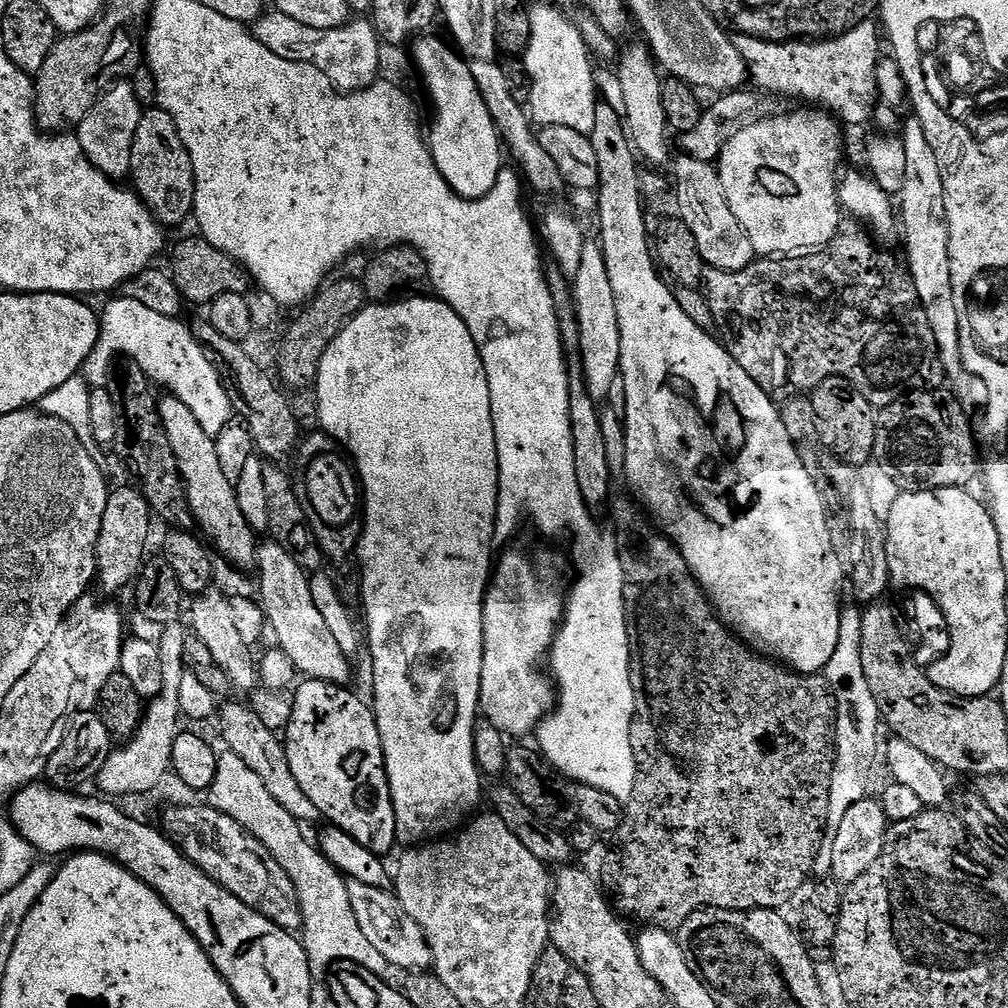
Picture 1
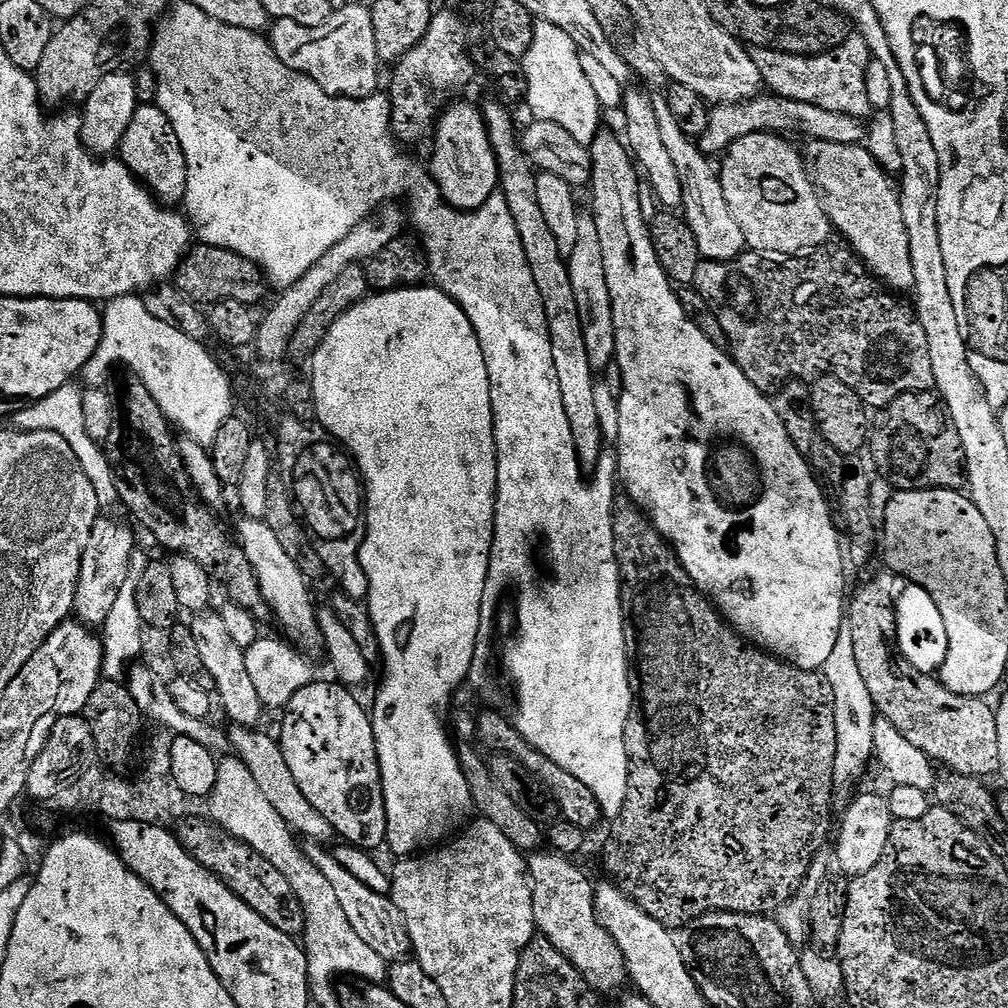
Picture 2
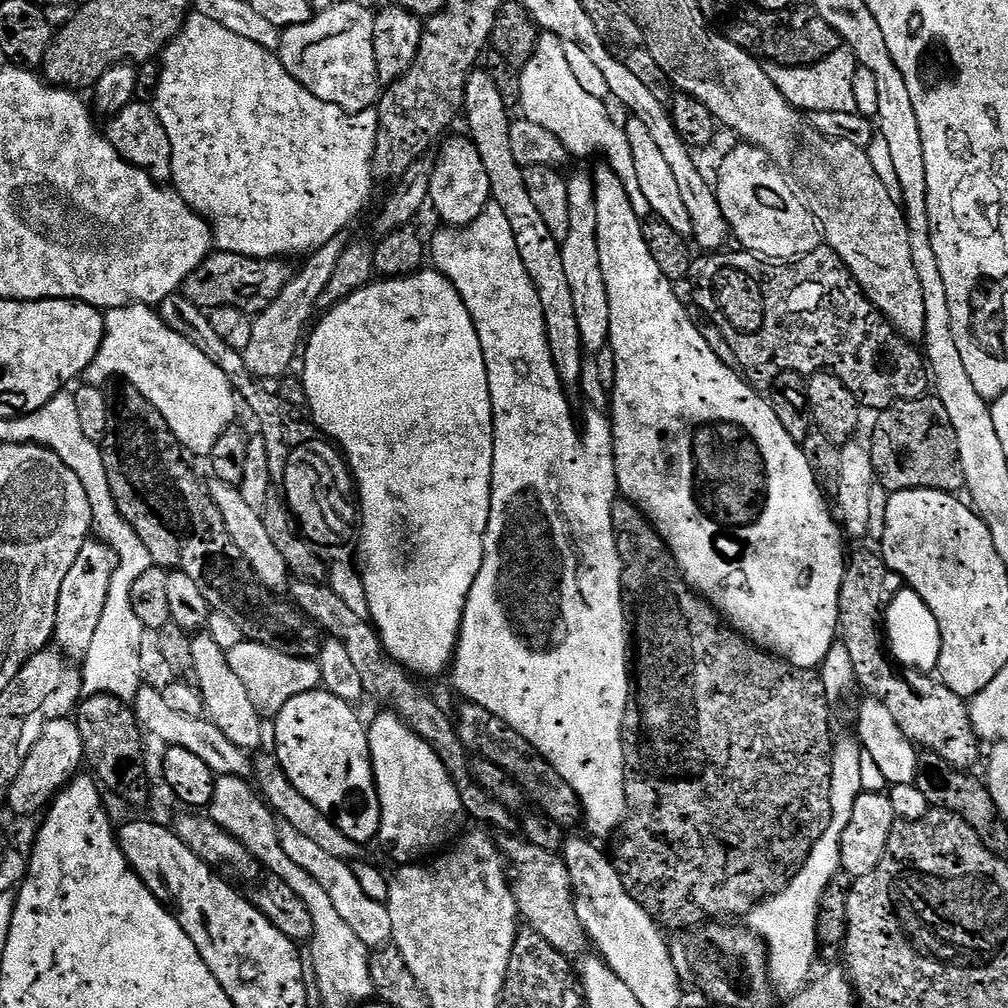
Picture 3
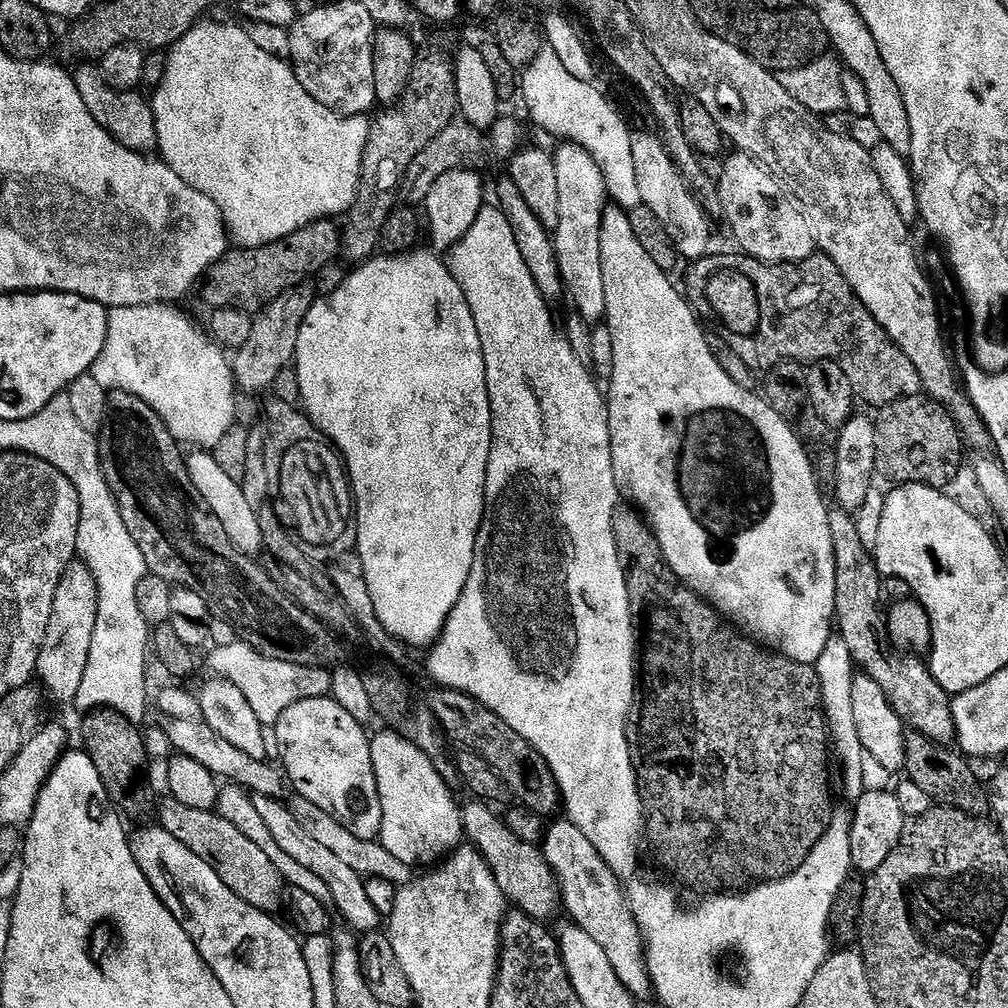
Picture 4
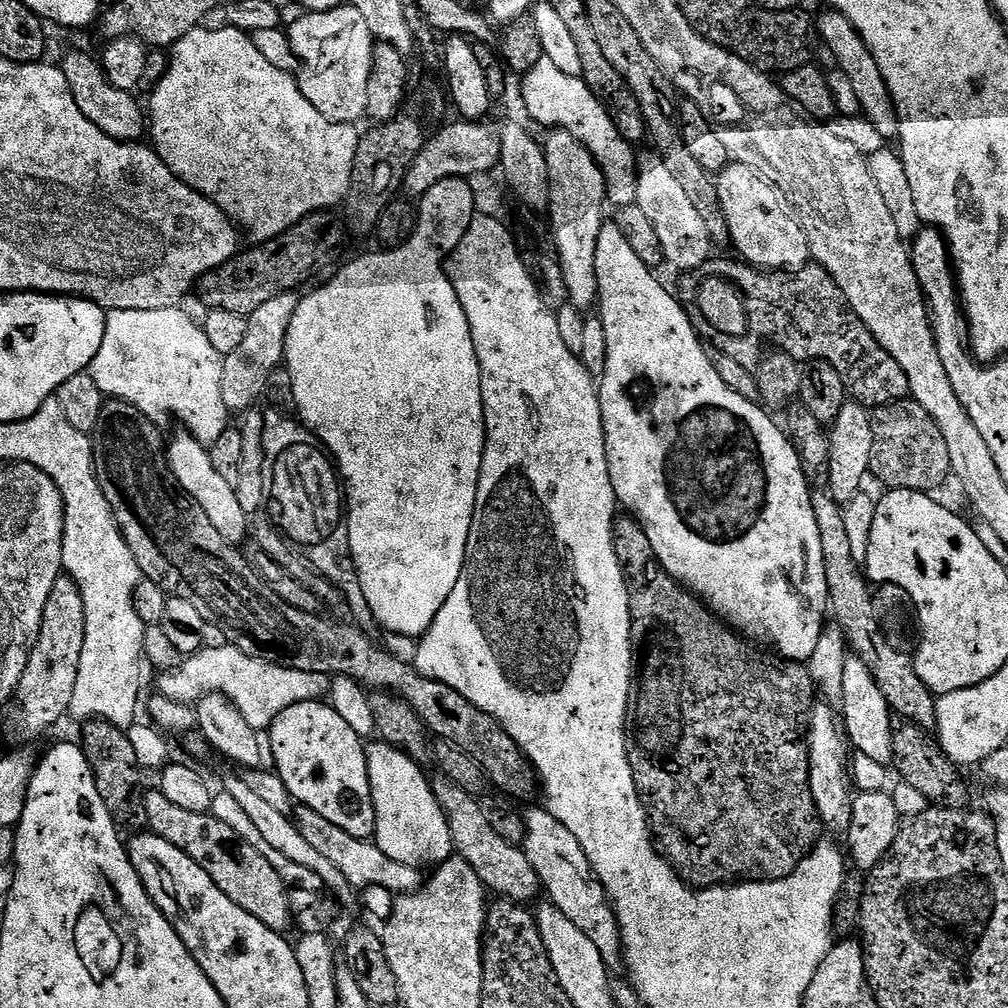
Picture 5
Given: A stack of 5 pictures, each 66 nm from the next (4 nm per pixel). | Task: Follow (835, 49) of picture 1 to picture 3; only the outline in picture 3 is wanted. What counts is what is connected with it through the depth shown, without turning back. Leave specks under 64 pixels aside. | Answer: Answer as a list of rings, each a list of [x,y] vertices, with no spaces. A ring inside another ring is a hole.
[[[842,46],[832,55],[813,64],[787,65],[776,61],[764,64],[767,77],[774,83],[784,98],[796,109],[809,114],[811,112],[857,112],[854,93],[854,75],[859,64],[852,48]]]

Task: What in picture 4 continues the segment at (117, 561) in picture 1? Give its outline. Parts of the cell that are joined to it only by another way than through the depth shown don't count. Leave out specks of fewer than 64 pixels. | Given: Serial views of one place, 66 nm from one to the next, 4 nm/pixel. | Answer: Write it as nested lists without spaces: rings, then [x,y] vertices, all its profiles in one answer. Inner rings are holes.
[[[73,562],[58,582],[54,606],[50,610],[50,626],[46,626],[46,638],[36,663],[36,676],[41,680],[39,683],[52,691],[54,699],[75,701],[78,686],[82,686],[82,674],[86,674],[90,642],[94,642],[94,622],[98,622],[96,579],[83,562]]]

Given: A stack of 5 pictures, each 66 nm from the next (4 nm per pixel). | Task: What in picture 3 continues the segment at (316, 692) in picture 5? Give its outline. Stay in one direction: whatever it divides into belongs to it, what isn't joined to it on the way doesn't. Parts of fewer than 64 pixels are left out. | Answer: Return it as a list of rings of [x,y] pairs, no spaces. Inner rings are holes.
[[[245,639],[243,644],[227,649],[228,664],[242,678],[246,690],[250,690],[250,702],[260,711],[261,717],[275,718],[298,694],[315,692],[321,687],[322,670],[315,659],[306,656],[282,654],[270,646],[262,646],[255,640]]]

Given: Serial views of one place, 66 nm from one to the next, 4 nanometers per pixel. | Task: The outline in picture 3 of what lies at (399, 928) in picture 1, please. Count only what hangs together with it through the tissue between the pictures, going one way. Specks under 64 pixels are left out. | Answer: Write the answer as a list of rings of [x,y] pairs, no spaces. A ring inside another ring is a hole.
[[[281,823],[278,828],[282,848],[286,850],[290,860],[302,866],[310,878],[314,878],[326,890],[338,914],[348,923],[350,930],[361,939],[369,949],[376,950],[385,947],[392,939],[393,923],[385,903],[375,902],[358,883],[358,878],[352,873],[351,867],[345,861],[334,858],[334,854],[326,854],[306,834],[294,830],[294,826]]]

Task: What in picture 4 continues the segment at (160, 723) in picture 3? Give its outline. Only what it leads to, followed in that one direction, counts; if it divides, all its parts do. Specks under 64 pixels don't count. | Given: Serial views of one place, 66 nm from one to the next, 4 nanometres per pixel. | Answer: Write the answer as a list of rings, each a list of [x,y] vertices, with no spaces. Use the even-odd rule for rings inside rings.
[[[203,719],[191,720],[190,722],[168,720],[163,725],[162,731],[168,736],[169,745],[173,749],[176,748],[175,751],[179,755],[194,758],[194,762],[202,762],[202,766],[206,766],[206,770],[210,770],[218,778],[224,779],[225,776],[225,781],[228,784],[238,784],[249,793],[258,796],[276,798],[281,795],[281,773],[277,769],[276,773],[268,760],[250,758],[250,754],[245,754],[242,750],[234,750],[234,746],[230,746],[230,742],[226,742],[226,738],[214,734],[214,730],[210,730],[210,726],[205,724]]]

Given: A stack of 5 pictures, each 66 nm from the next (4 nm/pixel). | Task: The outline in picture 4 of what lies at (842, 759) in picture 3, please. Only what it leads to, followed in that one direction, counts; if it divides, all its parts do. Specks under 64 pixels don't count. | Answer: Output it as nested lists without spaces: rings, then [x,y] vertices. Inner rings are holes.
[[[834,634],[826,644],[826,649],[815,662],[815,670],[820,680],[820,695],[823,698],[825,724],[828,727],[829,743],[833,759],[838,760],[842,794],[849,803],[856,803],[863,796],[866,788],[861,765],[862,746],[855,725],[853,682],[856,677],[856,667],[852,662],[849,646],[841,636]]]

